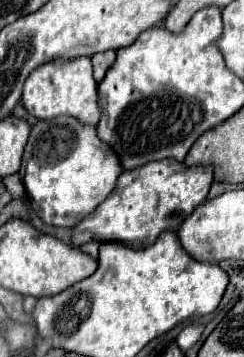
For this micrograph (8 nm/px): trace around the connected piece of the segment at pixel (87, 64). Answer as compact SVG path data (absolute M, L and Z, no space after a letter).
M53 59L31 71L23 87L23 105L37 119L51 119L57 115L79 117L83 123L97 123L101 117L97 81L93 79L91 59Z

